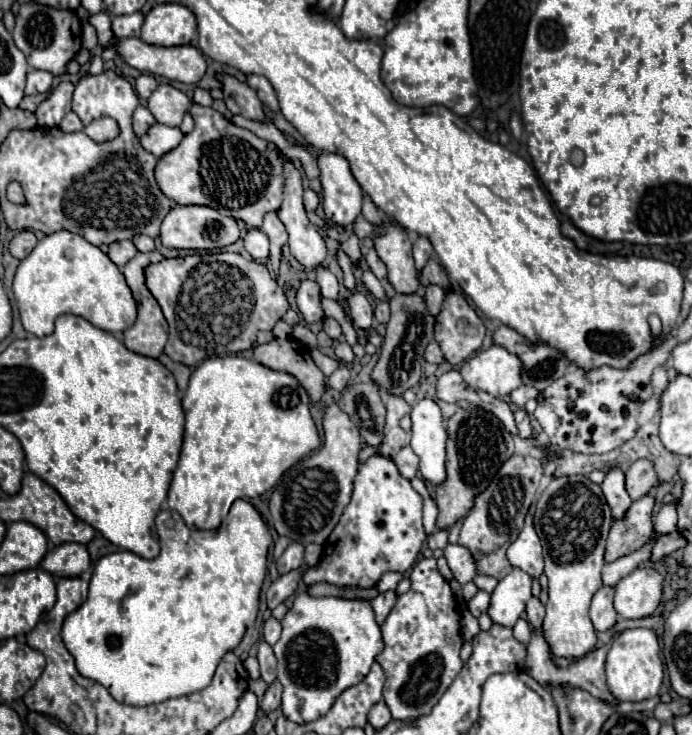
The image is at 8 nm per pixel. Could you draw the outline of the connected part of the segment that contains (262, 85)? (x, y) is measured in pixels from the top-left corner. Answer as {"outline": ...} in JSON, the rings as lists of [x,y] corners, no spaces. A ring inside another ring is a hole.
{"outline":[[[247,74],[247,80],[245,80],[245,84],[249,84],[251,88],[255,88],[255,92],[257,92],[257,96],[259,96],[259,100],[263,102],[263,104],[267,104],[271,110],[279,110],[277,108],[277,96],[275,96],[275,90],[273,90],[273,86],[271,86],[271,82],[265,78],[265,76],[257,76],[257,74]]]}

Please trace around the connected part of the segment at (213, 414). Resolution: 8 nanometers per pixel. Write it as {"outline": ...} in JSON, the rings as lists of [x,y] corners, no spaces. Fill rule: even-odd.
{"outline":[[[227,355],[223,358],[207,358],[201,366],[197,366],[191,374],[189,386],[183,394],[183,412],[185,412],[185,436],[183,436],[183,448],[181,448],[181,456],[179,456],[179,466],[173,474],[173,488],[169,488],[169,510],[177,510],[179,516],[185,520],[185,524],[193,530],[215,530],[219,528],[222,520],[227,516],[232,503],[237,498],[255,498],[261,496],[265,492],[272,490],[277,486],[279,478],[283,476],[285,470],[289,470],[295,462],[299,462],[303,456],[311,454],[313,448],[319,448],[319,434],[315,428],[315,422],[309,414],[309,396],[305,392],[305,388],[299,384],[297,378],[293,378],[291,374],[285,372],[277,372],[271,368],[265,368],[263,364],[259,364],[253,359],[243,357],[243,355]]]}

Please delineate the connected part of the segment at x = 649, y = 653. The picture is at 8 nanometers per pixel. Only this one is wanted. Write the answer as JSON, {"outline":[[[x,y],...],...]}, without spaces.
{"outline":[[[633,628],[633,630],[621,632],[613,640],[607,652],[607,662],[605,662],[607,686],[611,694],[617,700],[625,700],[625,702],[641,702],[641,700],[657,696],[663,682],[663,662],[661,662],[659,652],[661,652],[659,638],[653,630]]]}

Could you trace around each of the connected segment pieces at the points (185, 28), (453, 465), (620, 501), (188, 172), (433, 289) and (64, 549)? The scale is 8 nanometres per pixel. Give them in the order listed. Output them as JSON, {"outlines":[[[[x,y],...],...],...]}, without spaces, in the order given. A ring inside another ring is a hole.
{"outlines":[[[[155,4],[145,16],[141,40],[157,46],[191,44],[197,36],[193,12],[183,4]]],[[[465,406],[453,414],[449,418],[447,434],[447,478],[435,486],[435,500],[439,506],[437,528],[441,530],[449,530],[467,516],[469,508],[473,508],[473,500],[489,486],[501,464],[513,456],[513,436],[491,412],[477,406]]],[[[613,468],[611,472],[607,472],[601,488],[603,488],[605,500],[613,512],[613,520],[619,520],[621,516],[625,516],[625,512],[633,504],[633,500],[629,498],[629,494],[625,490],[625,474],[619,468]]],[[[193,104],[195,128],[183,136],[181,144],[165,154],[155,168],[155,178],[161,192],[177,204],[201,204],[219,210],[223,216],[243,220],[247,228],[259,228],[267,212],[277,212],[283,194],[283,164],[277,152],[267,148],[267,142],[245,128],[237,128],[233,122],[223,118],[217,110]]],[[[429,286],[425,290],[425,302],[429,304],[429,312],[433,312],[433,316],[441,312],[443,300],[445,300],[445,290],[441,290],[439,286]]],[[[73,542],[53,548],[41,562],[41,568],[45,568],[45,572],[53,572],[57,578],[77,578],[87,572],[89,566],[91,558],[87,548]]]]}

